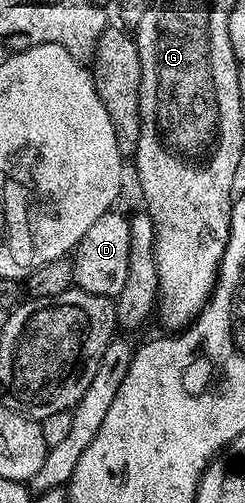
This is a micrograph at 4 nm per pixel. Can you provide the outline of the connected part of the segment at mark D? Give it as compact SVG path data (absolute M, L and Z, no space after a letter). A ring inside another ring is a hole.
M118 209L106 210L89 230L76 243L71 263L71 277L78 289L90 294L104 294L114 299L125 286L125 276L129 270L129 244L131 243L131 220L125 213L118 214Z

